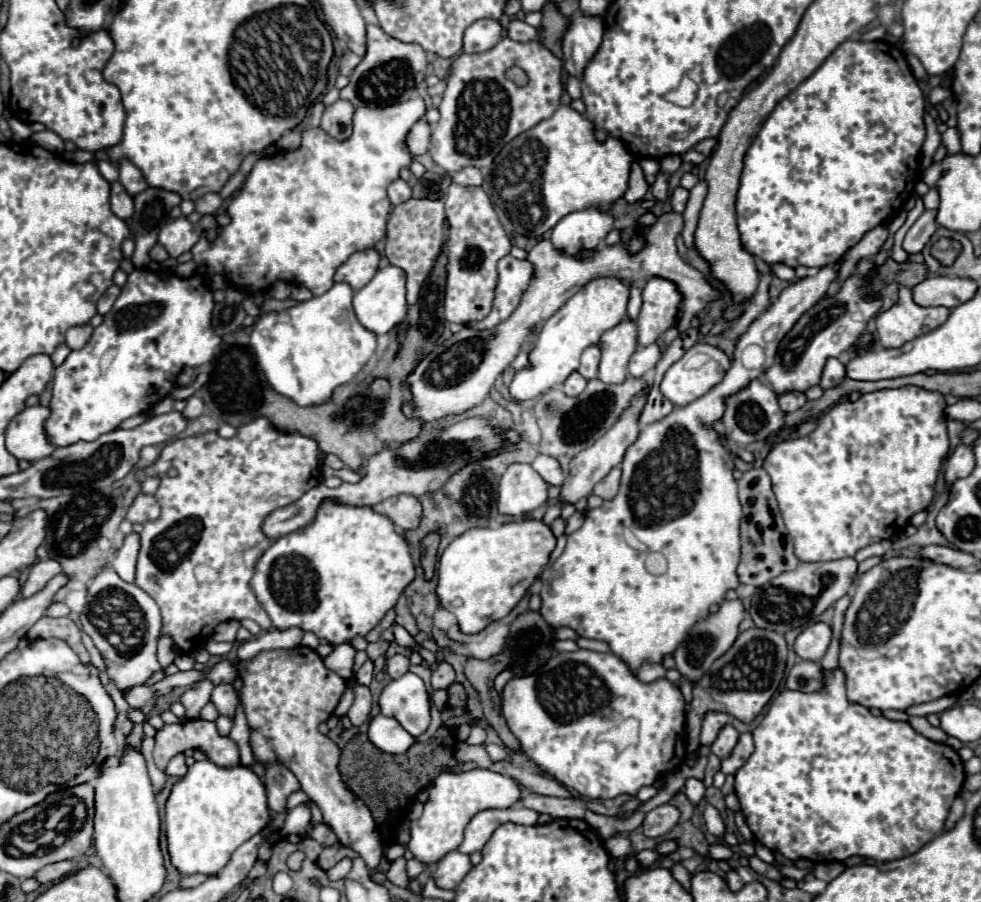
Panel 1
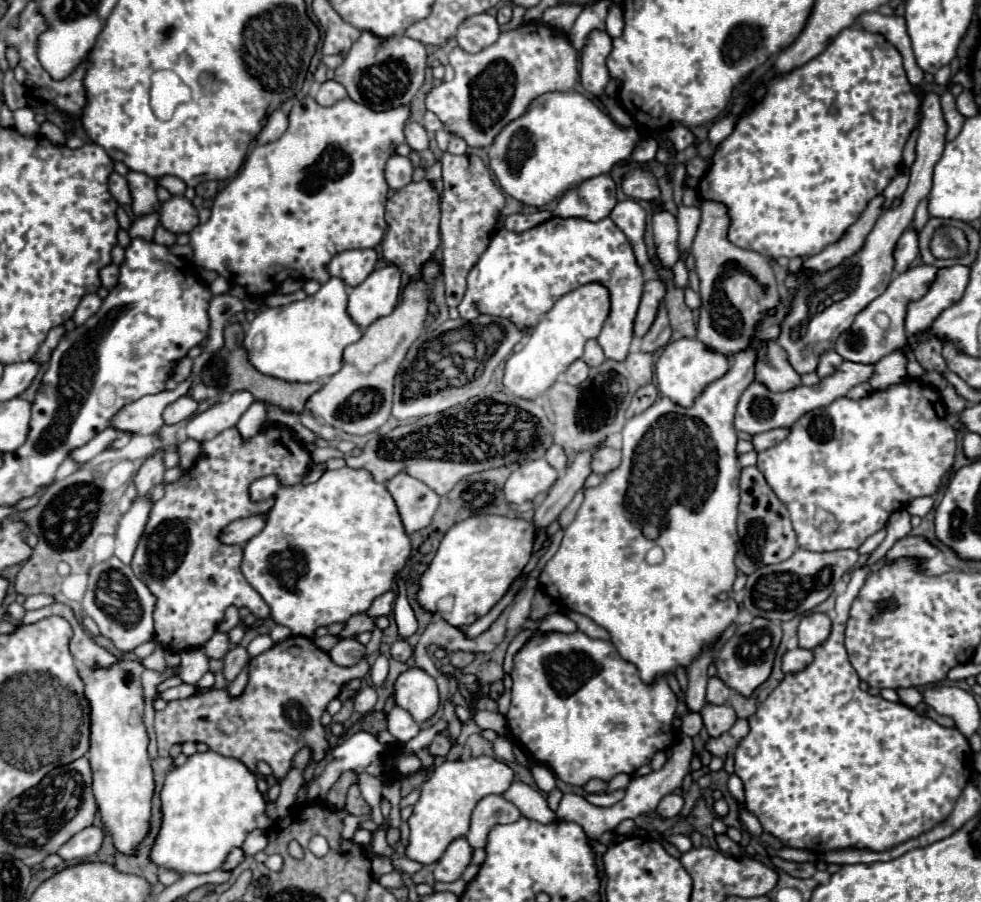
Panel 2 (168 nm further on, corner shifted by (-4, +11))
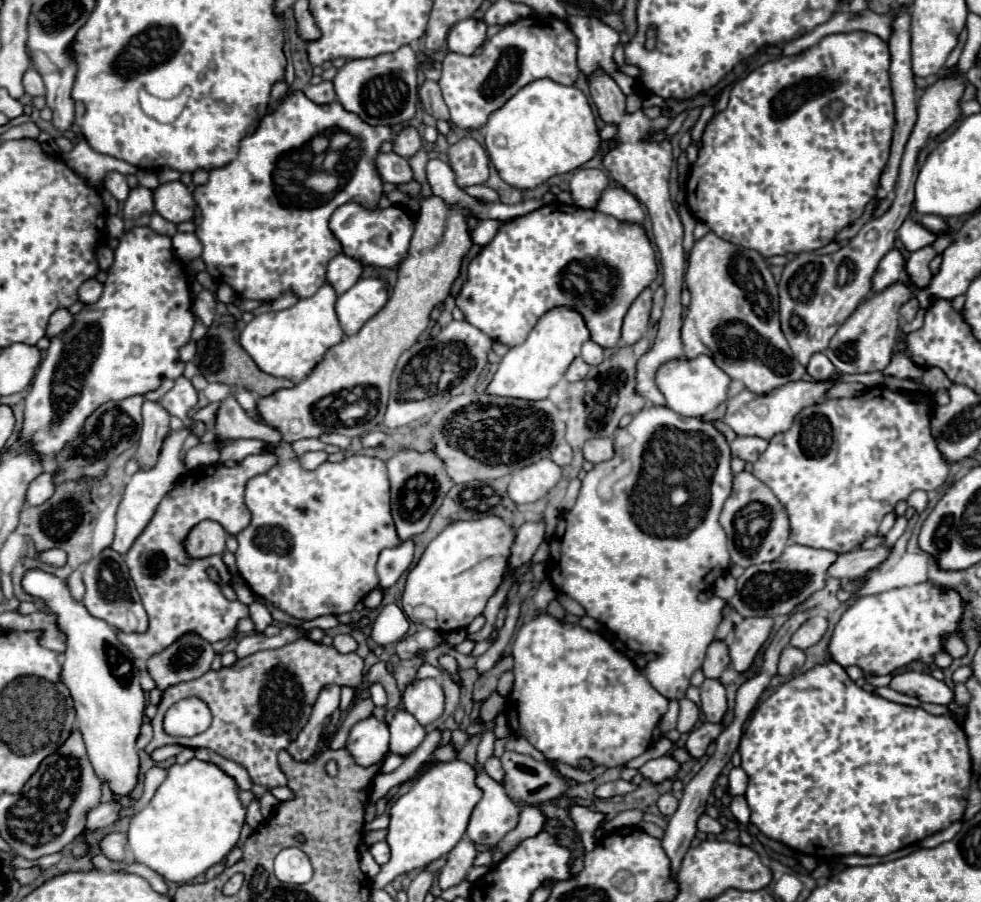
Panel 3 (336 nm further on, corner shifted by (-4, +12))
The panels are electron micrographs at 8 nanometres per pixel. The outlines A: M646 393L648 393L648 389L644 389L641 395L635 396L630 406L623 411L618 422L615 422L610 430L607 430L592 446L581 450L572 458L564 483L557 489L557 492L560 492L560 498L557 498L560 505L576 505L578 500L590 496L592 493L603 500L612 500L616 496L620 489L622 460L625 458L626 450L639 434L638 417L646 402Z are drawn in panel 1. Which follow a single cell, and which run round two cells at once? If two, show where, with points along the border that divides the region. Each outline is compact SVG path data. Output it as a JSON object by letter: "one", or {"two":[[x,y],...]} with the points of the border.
{"A":{"two":[[620,467],[615,466],[592,489],[593,492]]}}

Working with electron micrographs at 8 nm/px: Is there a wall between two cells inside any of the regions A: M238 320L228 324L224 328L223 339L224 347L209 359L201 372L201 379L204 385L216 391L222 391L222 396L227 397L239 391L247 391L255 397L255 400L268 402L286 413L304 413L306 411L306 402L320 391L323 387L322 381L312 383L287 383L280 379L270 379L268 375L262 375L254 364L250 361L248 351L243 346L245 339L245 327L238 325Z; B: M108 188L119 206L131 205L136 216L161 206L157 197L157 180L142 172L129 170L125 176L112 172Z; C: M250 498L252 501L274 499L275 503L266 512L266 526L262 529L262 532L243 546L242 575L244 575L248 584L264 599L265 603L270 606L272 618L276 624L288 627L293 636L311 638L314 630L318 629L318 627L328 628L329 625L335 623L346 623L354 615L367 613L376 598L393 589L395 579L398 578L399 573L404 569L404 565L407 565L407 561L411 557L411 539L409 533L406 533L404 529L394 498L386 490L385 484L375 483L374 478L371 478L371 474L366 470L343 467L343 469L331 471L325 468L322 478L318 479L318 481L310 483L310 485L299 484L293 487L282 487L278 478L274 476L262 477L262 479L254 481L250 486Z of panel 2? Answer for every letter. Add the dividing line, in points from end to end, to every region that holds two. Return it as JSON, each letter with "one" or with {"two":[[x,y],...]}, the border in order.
{"A":"one","B":{"two":[[125,176],[132,199],[131,204]]},"C":"one"}

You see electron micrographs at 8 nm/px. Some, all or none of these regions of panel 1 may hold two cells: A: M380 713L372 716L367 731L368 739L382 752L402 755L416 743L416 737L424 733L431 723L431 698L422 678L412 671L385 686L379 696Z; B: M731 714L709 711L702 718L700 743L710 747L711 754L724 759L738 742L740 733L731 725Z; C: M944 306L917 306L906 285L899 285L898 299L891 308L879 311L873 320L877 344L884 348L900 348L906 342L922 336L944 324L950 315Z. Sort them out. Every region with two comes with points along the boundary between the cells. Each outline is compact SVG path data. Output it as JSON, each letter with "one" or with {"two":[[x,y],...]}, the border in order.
{"A":{"two":[[380,713],[394,717],[415,737]]},"B":{"two":[[730,723],[726,723],[717,732],[709,746]]},"C":"one"}

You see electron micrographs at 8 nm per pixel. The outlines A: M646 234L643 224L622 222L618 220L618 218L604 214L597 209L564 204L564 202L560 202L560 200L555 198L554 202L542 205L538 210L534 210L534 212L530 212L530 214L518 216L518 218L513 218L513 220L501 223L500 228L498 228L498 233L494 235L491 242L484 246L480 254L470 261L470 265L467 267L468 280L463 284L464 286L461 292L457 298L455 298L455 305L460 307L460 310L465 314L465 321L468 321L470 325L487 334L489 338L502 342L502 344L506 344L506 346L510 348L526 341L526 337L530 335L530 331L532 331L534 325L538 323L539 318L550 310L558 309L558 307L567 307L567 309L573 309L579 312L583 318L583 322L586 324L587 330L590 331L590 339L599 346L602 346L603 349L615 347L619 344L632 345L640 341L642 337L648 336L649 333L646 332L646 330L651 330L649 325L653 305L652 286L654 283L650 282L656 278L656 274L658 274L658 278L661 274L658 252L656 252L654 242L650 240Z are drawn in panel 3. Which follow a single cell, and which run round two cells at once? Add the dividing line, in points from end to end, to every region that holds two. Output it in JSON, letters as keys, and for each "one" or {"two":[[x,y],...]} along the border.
{"A":{"two":[[651,287],[647,286],[625,311],[618,341],[620,343]]}}

